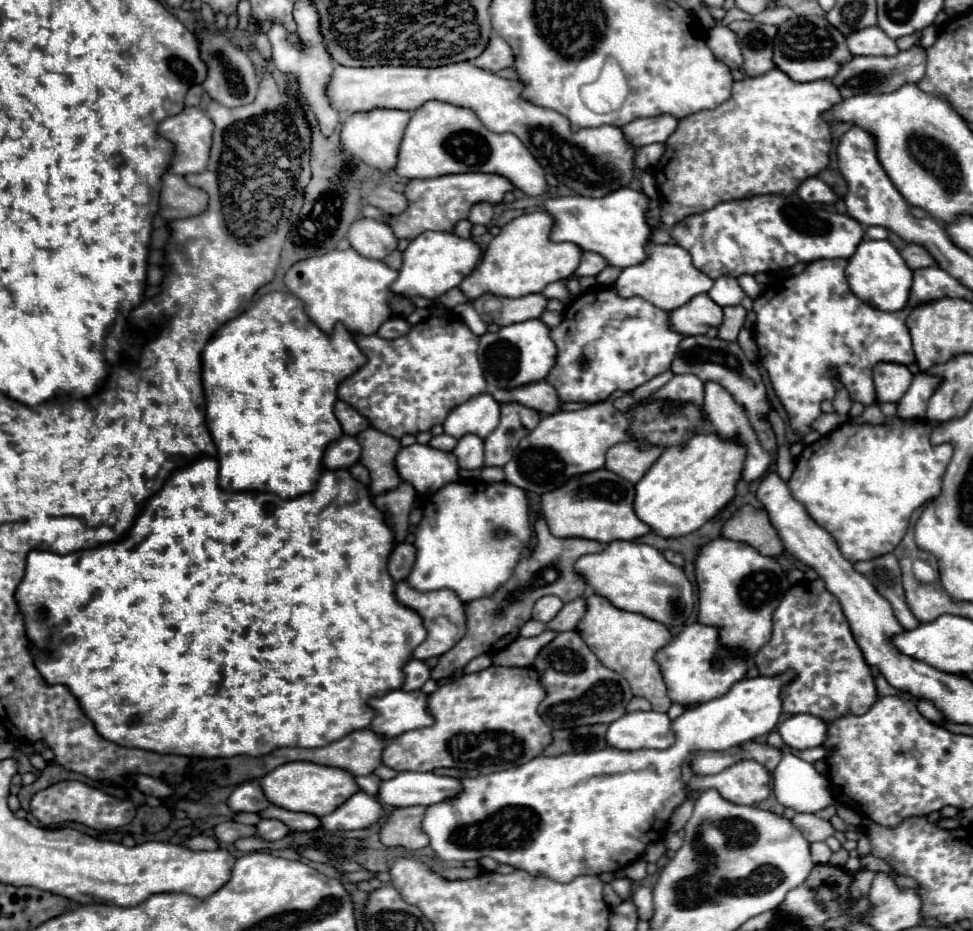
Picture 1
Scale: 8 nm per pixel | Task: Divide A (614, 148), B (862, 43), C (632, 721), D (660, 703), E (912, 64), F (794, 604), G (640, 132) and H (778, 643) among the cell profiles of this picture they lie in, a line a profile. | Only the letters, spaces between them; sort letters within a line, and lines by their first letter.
A
B
C
D
E
F H
G

